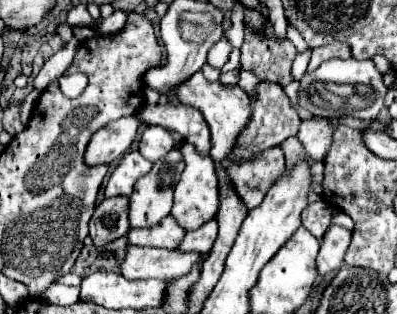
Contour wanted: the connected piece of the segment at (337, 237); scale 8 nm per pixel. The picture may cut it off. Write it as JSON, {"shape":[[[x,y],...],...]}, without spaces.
{"shape":[[[335,224],[329,226],[317,256],[319,274],[331,274],[343,266],[343,256],[349,248],[349,240],[351,240],[351,232],[347,228],[341,228]]]}

